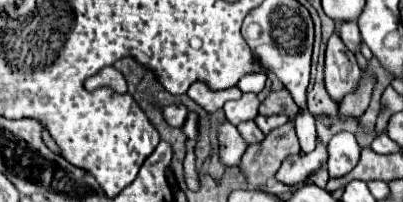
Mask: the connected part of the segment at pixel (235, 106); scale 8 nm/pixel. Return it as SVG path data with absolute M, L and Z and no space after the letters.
M244 93L242 99L238 101L228 101L224 105L224 113L226 113L226 119L232 123L232 125L238 125L242 121L248 121L248 119L254 119L258 115L258 97L254 93Z

